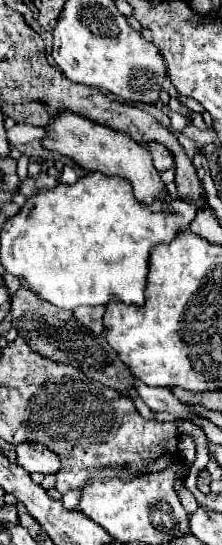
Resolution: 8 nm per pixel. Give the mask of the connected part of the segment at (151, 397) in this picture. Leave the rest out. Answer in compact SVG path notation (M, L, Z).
M140 380L134 382L134 388L138 390L140 398L150 406L150 410L154 410L154 412L168 412L176 418L188 418L188 416L202 418L196 412L188 412L188 406L182 404L180 400L176 400L172 396L170 388L150 388L146 384L140 384Z

